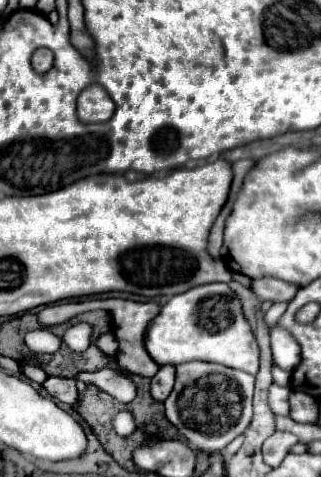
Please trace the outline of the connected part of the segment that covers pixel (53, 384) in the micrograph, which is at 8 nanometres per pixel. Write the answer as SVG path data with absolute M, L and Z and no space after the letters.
M50 376L46 378L46 382L42 384L46 388L46 392L64 402L64 404L76 404L78 400L78 392L76 392L76 380L72 378L58 378L58 376Z

